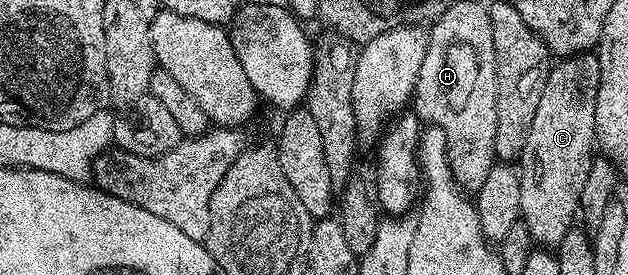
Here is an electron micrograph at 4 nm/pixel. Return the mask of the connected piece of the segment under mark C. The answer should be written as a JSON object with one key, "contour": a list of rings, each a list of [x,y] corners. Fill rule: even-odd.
{"contour":[[[587,52],[585,54],[573,54],[570,58],[563,58],[555,61],[550,67],[550,75],[544,84],[544,96],[540,96],[540,105],[536,108],[536,116],[532,120],[532,128],[528,132],[528,140],[524,144],[522,153],[520,155],[520,212],[522,213],[521,221],[526,223],[526,227],[530,229],[530,234],[533,236],[535,243],[542,248],[557,248],[564,236],[568,236],[568,232],[575,229],[577,219],[580,214],[580,207],[582,204],[582,193],[584,192],[584,183],[587,182],[588,176],[595,173],[596,166],[594,166],[594,150],[596,154],[596,135],[594,129],[596,128],[596,92],[600,88],[600,64],[598,63],[598,55],[594,52]]]}

